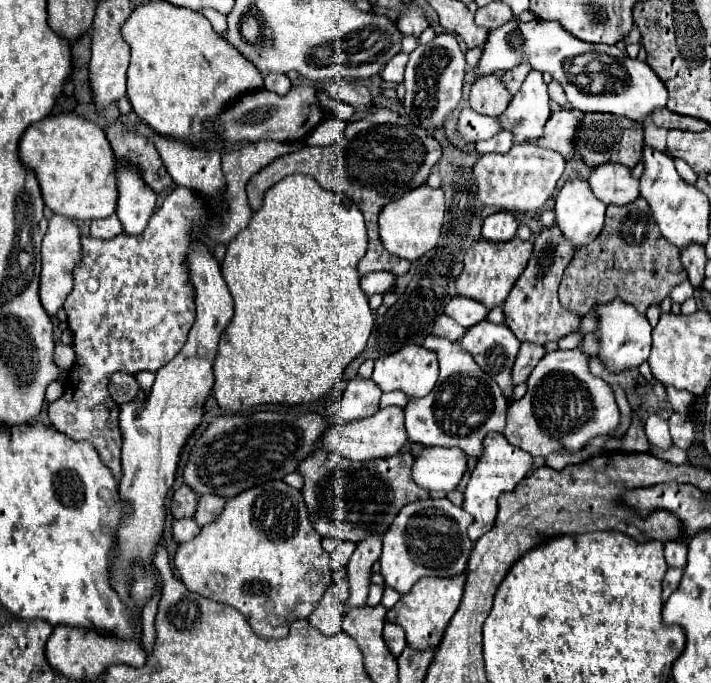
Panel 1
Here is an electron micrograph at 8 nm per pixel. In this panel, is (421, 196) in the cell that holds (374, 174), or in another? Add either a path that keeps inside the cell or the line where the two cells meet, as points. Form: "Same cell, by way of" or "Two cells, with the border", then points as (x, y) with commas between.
Two cells, with the border (380, 237), (378, 227), (380, 211), (388, 203), (398, 200), (408, 191), (412, 191), (412, 189), (416, 189), (416, 187), (426, 182)

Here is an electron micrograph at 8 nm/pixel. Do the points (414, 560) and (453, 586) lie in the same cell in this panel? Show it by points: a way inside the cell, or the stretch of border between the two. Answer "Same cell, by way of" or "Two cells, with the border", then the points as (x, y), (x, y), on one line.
Two cells, with the border (401, 596), (409, 593), (410, 589), (424, 577), (446, 578), (466, 573)

